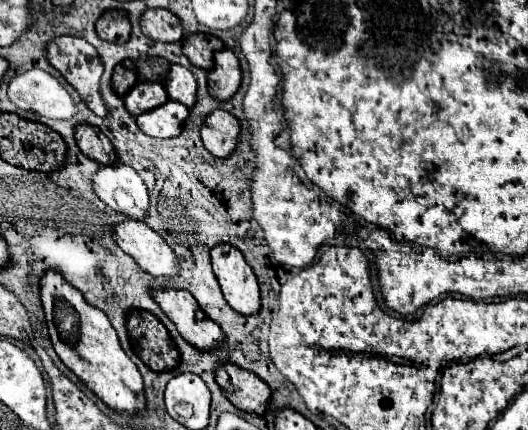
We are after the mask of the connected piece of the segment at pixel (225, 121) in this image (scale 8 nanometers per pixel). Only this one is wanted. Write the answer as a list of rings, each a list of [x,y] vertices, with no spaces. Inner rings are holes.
[[[213,110],[201,126],[201,140],[213,156],[227,158],[237,150],[239,130],[241,126],[235,116],[225,110]]]

